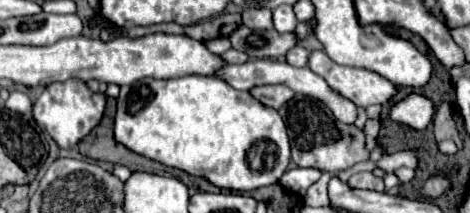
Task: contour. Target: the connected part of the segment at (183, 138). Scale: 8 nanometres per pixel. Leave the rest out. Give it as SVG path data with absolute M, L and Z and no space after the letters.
M181 76L171 80L143 78L121 86L114 117L114 138L129 150L161 162L171 168L207 178L211 184L227 190L249 192L279 182L289 166L289 136L277 110L263 106L249 92L235 90L215 76Z

